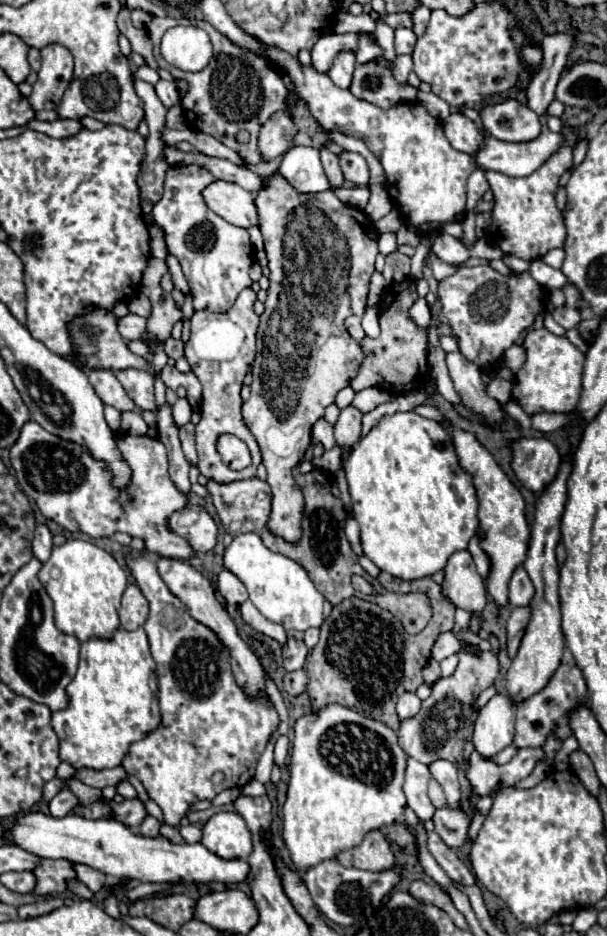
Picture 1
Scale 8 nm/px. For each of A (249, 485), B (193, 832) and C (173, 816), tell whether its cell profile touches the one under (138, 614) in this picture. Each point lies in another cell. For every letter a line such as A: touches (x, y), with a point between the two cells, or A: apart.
A: apart
B: apart
C: touches (145, 598)

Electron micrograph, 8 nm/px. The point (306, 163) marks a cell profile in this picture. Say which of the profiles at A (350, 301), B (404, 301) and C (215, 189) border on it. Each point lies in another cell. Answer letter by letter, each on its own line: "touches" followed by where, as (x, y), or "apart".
A: touches (295, 188)
B: apart
C: apart

